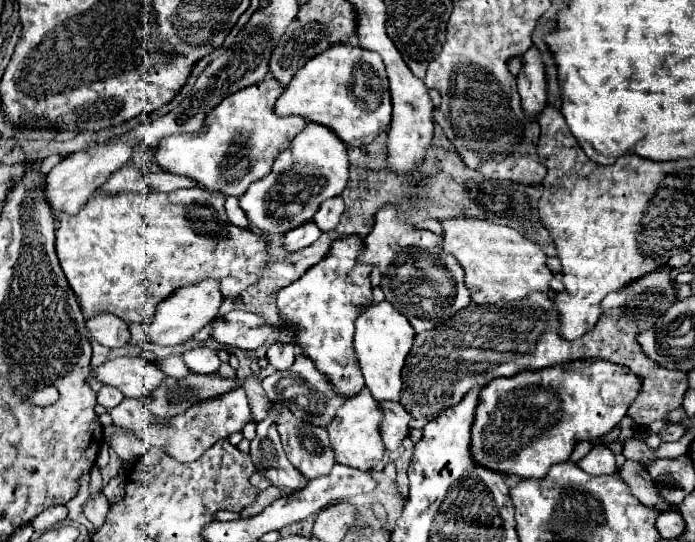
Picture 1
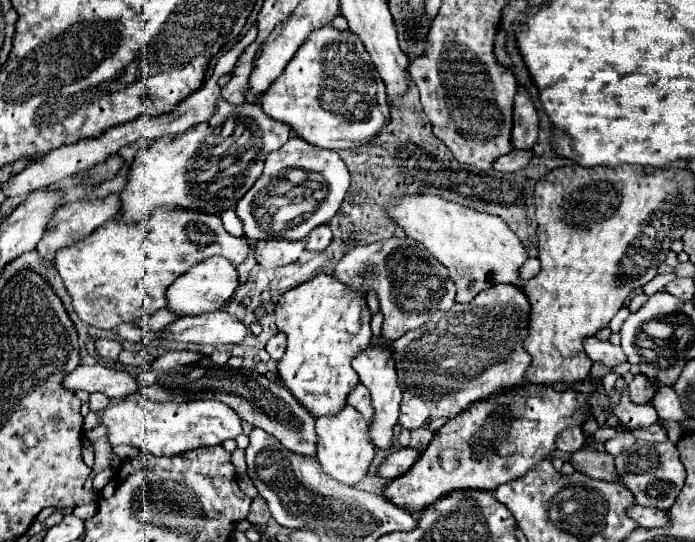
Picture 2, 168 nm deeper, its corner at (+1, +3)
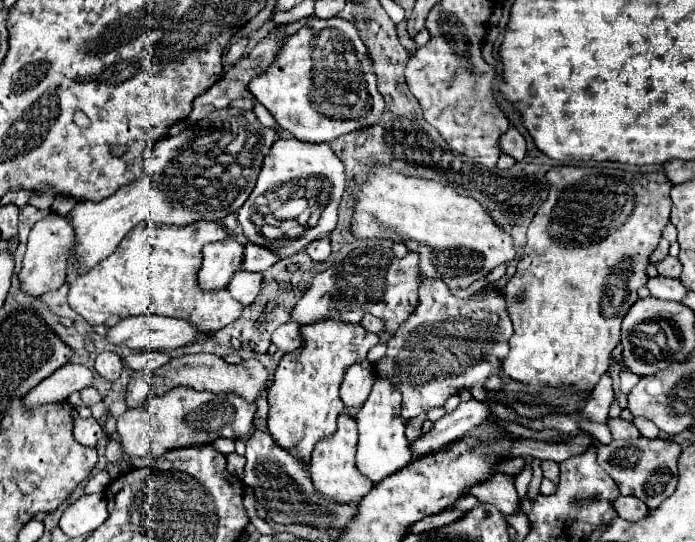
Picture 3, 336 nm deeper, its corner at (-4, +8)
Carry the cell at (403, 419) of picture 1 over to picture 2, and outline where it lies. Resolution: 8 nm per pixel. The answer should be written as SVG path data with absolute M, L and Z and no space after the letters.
M357 383L357 387L349 393L347 397L347 405L353 405L363 417L365 421L371 421L373 417L373 407L371 407L371 401L369 401L369 391L365 389L365 385Z

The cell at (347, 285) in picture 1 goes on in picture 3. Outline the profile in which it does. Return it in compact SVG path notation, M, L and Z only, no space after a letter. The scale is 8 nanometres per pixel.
M318 320L318 324L302 324L300 338L302 344L298 350L284 354L274 372L268 394L268 432L282 448L290 448L296 456L308 462L314 444L334 432L336 420L344 412L338 392L346 368L366 360L368 350L380 340L376 334L364 330L362 324L342 320Z

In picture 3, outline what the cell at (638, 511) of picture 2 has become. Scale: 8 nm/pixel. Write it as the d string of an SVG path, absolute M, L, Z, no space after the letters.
M618 496L614 500L614 508L616 508L620 518L630 520L630 522L642 520L642 516L648 516L648 512L650 512L646 508L646 504L642 504L642 500L638 500L634 496Z

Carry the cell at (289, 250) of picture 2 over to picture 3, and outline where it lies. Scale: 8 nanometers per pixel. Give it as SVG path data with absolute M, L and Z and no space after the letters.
M246 244L246 250L244 250L244 264L242 268L244 270L252 270L252 272L264 272L264 270L270 270L276 262L278 262L278 254L276 252L270 252L268 248L262 248L258 244Z

